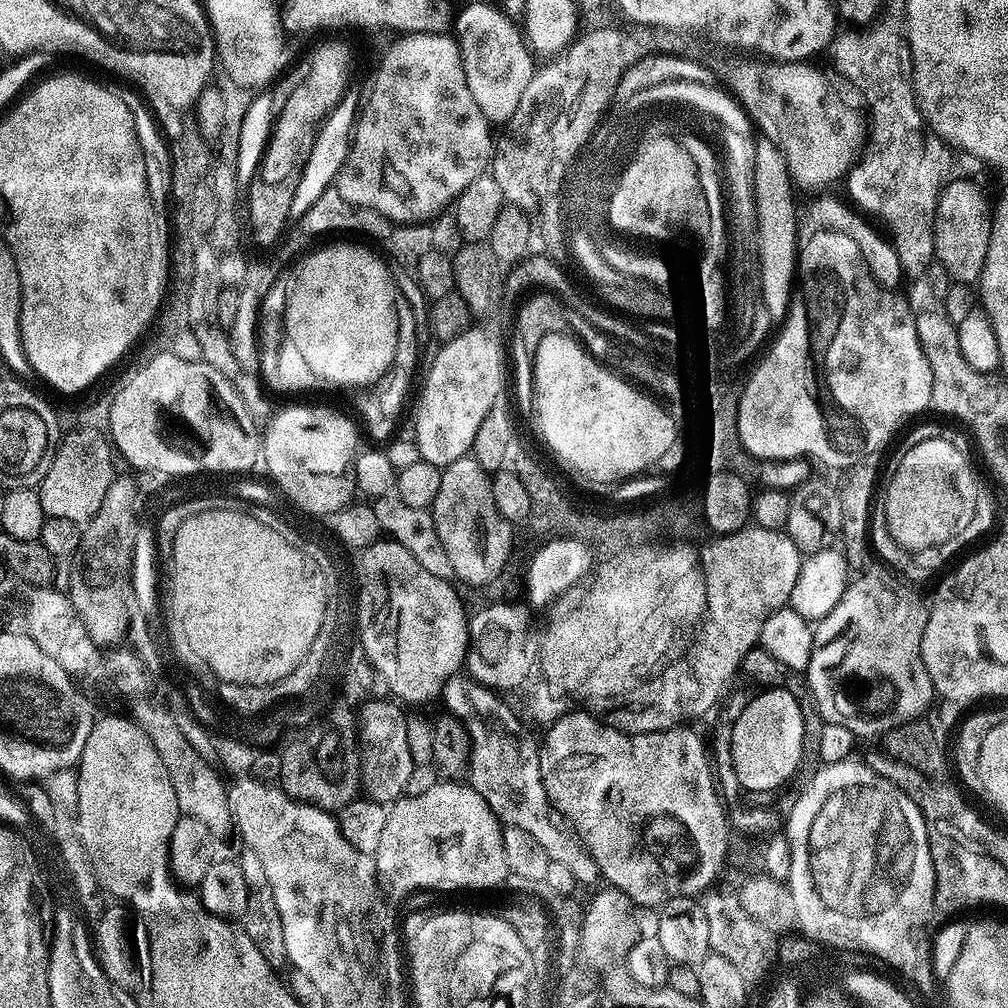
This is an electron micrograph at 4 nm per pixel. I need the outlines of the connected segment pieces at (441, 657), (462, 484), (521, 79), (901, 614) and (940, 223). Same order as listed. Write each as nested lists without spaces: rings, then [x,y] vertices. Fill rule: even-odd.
[[[377,538],[359,556],[358,587],[364,591],[366,603],[361,632],[366,658],[375,668],[384,672],[391,695],[397,701],[408,705],[424,704],[435,696],[437,699],[443,693],[444,685],[461,671],[468,655],[470,616],[468,612],[464,613],[464,604],[459,594],[451,588],[448,580],[422,570],[422,566],[414,562],[406,548],[393,540]]]
[[[471,454],[450,462],[447,468],[441,471],[438,494],[430,511],[433,520],[437,522],[456,520],[453,524],[440,528],[440,541],[442,550],[446,552],[448,564],[452,568],[452,576],[464,584],[488,584],[491,580],[493,583],[497,573],[507,565],[504,563],[508,560],[508,543],[512,540],[512,532],[508,529],[511,528],[509,521],[497,519],[491,511],[488,513],[476,497],[488,498],[491,495],[492,482],[489,473],[485,472],[484,467]],[[471,523],[480,524],[476,532],[472,529]]]
[[[474,2],[455,17],[456,41],[466,74],[467,88],[480,113],[489,123],[506,124],[513,116],[518,101],[536,71],[531,49],[521,29],[498,9]]]
[[[857,575],[849,583],[848,589],[842,594],[842,598],[838,598],[838,606],[834,606],[834,610],[830,610],[830,614],[826,614],[826,618],[815,621],[812,634],[814,646],[810,654],[806,679],[808,679],[808,688],[812,691],[812,700],[816,703],[817,710],[820,711],[821,717],[819,719],[824,724],[846,726],[846,730],[850,730],[858,738],[864,738],[864,736],[880,738],[892,728],[908,724],[911,720],[921,719],[933,706],[934,689],[930,682],[930,674],[926,674],[926,666],[922,662],[922,650],[920,649],[922,646],[922,630],[926,630],[926,622],[928,621],[928,608],[925,605],[915,604],[914,601],[907,600],[904,596],[899,596],[882,577],[864,575]]]
[[[957,178],[944,187],[940,195],[938,210],[936,211],[936,225],[934,226],[934,246],[936,247],[935,259],[948,271],[949,277],[958,284],[975,285],[982,274],[982,266],[986,266],[986,254],[990,250],[992,237],[993,201],[988,201],[984,188],[972,180]]]

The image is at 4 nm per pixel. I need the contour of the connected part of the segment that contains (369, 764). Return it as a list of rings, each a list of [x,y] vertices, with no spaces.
[[[388,698],[371,699],[361,703],[358,708],[360,783],[367,799],[377,800],[385,806],[391,805],[407,793],[410,774],[414,771],[407,742],[409,717],[403,710],[405,711],[399,703]]]

